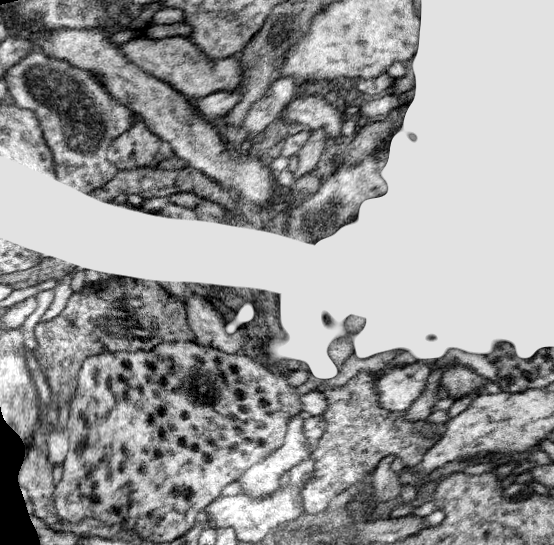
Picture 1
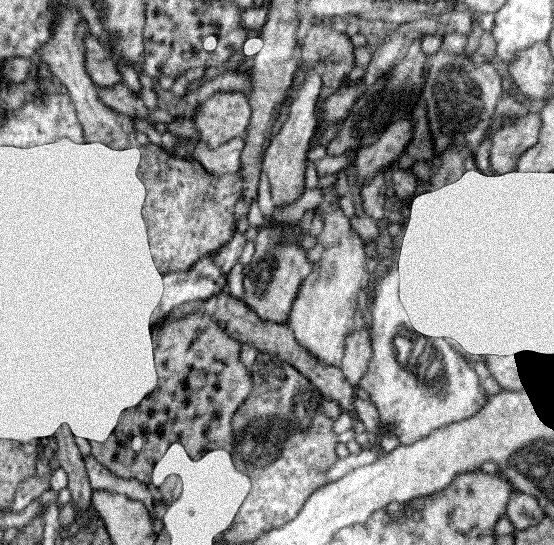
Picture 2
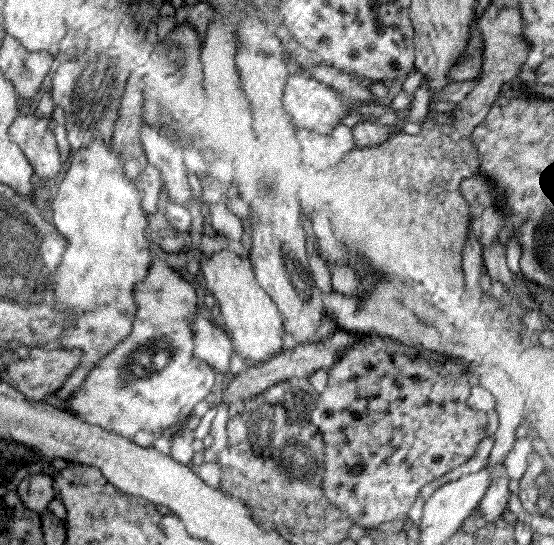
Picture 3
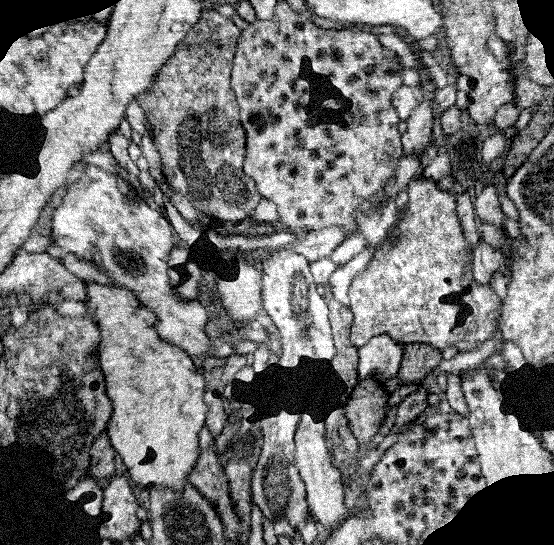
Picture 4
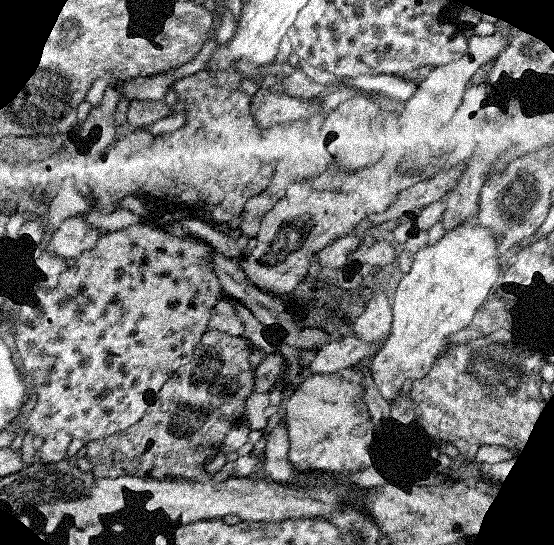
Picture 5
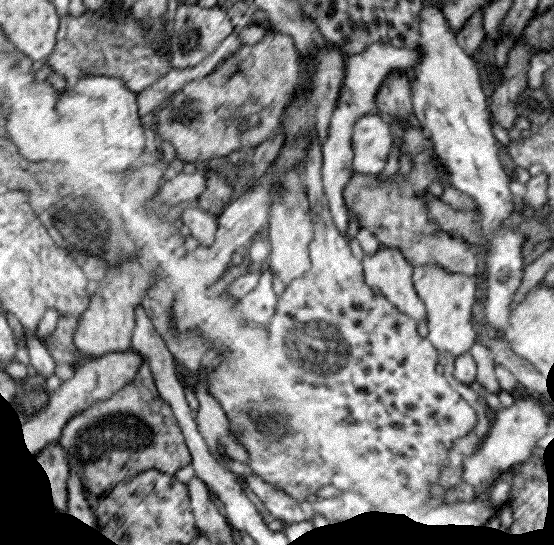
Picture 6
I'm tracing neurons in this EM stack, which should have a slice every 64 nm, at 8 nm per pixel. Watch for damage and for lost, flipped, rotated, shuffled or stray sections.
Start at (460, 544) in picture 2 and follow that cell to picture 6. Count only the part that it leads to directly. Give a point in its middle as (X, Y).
(140, 518)

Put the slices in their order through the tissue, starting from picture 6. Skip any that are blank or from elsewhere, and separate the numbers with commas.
6, 1, 5, 4, 3, 2

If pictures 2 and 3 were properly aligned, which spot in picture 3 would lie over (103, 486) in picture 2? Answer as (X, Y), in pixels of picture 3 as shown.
(469, 475)

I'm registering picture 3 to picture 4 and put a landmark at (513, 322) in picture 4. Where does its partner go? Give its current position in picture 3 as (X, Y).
(488, 137)

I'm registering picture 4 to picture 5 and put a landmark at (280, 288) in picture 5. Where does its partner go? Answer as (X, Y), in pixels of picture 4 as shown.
(269, 281)

